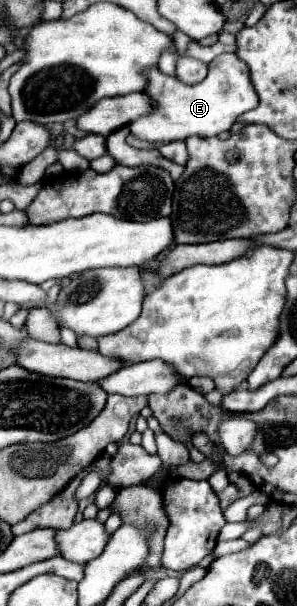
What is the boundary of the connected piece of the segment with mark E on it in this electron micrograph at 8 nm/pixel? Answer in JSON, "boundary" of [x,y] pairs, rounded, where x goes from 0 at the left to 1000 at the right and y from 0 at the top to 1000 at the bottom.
{"boundary":[[[744,89],[717,102],[704,102],[700,111],[697,129],[670,139],[616,139],[596,129],[549,122],[535,112],[502,116],[502,142],[488,152],[515,155],[529,178],[515,182],[515,188],[441,201],[441,221],[515,238],[630,231],[636,224],[710,228],[744,218],[771,218],[811,188],[852,182],[872,172],[838,112],[818,99],[798,96],[798,89]]]}

